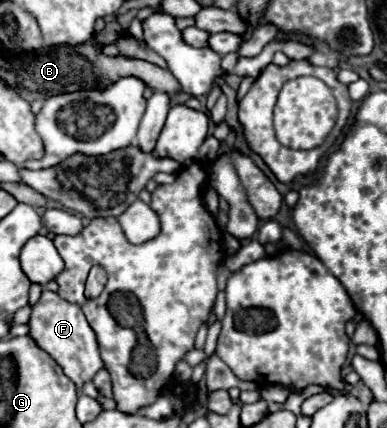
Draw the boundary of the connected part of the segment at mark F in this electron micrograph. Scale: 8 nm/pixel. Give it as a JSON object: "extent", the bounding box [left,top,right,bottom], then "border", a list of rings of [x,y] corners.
{"extent":[28,289,104,389],"border":[[[48,289],[42,291],[40,301],[32,307],[32,317],[28,321],[30,325],[30,337],[46,351],[50,353],[56,363],[64,369],[64,373],[76,383],[80,389],[86,381],[92,381],[92,377],[104,367],[104,361],[100,361],[98,341],[94,329],[88,325],[82,309],[74,303],[64,301],[58,293],[52,293]]]}

